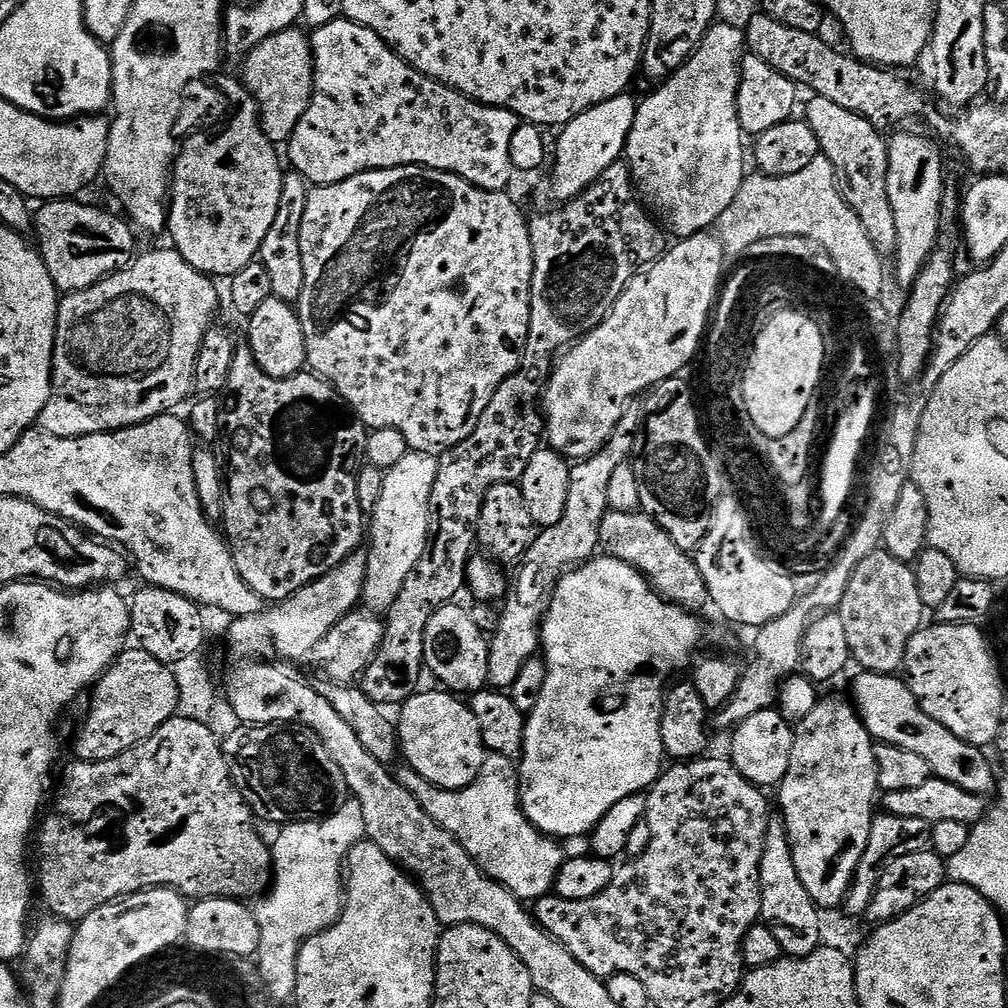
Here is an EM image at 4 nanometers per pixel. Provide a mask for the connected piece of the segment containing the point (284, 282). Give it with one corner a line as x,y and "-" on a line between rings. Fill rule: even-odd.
295,170
289,171
284,177
282,186
282,198
278,202
278,214
274,218
274,226
270,226
270,234
260,247
259,263
270,270
270,282
272,295
285,300
290,305
299,301
302,290
306,286
306,269
302,266
302,238
300,227
302,226
302,214
306,214
306,202
310,185
304,177
299,176

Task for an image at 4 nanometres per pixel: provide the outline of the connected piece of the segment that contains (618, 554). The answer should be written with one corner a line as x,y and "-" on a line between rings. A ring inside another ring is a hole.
643,510
634,512
613,512
608,511
602,520
600,527
600,543
603,551
609,556
613,556
616,560
626,562
630,566
634,566
648,581
652,587
664,597
665,600
679,604
680,607
689,610
700,610
703,604
709,603
708,587
700,573
700,565
689,553
683,552
676,541
670,538
670,534
666,531
655,518
649,516

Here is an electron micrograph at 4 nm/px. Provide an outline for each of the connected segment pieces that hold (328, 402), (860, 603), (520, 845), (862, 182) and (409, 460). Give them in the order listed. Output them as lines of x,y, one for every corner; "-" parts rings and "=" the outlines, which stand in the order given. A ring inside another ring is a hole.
246,346
236,348
234,366
230,370
230,378
226,389
228,396
228,416
223,417
222,432
228,435
228,464
226,460
226,495
224,497
224,516
222,532
232,549
232,557
238,566
238,572
250,586
260,595
261,601
279,602
288,599
306,585
313,584
319,576
327,576
329,572
339,566
341,562
353,555
360,543
366,540
366,514
360,509
356,479
360,477
360,470
367,457
369,429
358,418
358,414
346,401
315,374
301,374
293,376
291,380
275,380
270,378
258,366
254,354
=
886,550
870,554
852,574
852,582
839,606
838,615
842,622
846,622
852,660
860,663
863,671
899,673
904,667
910,638
914,638
914,634
918,634
926,624
926,609
913,565
894,558
=
485,755
480,777
470,786
458,790
435,788
412,768
401,768
398,772
400,785
410,790
410,794
418,798
422,810
426,810
438,826
446,829
464,847
481,872
525,902
541,900
555,889
566,854
553,837
539,832
529,822
524,805
520,803
522,781
506,757
=
811,97
806,119
818,134
823,156
834,166
842,185
844,200
858,214
870,242
881,257
895,257
898,244
898,226
894,224
894,209
890,206
886,180
888,178
888,140
885,133
874,127
856,112
837,106
830,98
=
409,450
396,466
387,469
384,474
382,488
382,502
378,502
375,512
370,516
370,544
372,552
368,556
368,581
364,584
363,603
373,613
384,614
392,607
404,583
410,578
421,560
424,559
430,543
430,529
432,526
432,507
430,498
436,489
436,480
440,476
440,460
430,454
422,454

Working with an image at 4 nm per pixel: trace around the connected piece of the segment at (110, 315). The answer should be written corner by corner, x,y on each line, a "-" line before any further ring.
167,247
160,248
157,252
148,252
145,256
137,255
127,268
105,277
104,280
98,281
88,289
67,293
61,299
60,309
56,315
56,358
52,374
52,393
38,421
43,431
54,434
58,438
74,438
75,440
80,436
89,436
99,432
116,432
120,428
129,428
135,424
153,420
156,416
171,413
188,395
193,395
200,347
210,335
210,329
213,327
211,326
212,319
216,316
220,296
216,293
215,286
212,285
215,283
209,277
194,266
190,266
190,262
186,262
186,258
182,258
182,254
177,252
175,247

